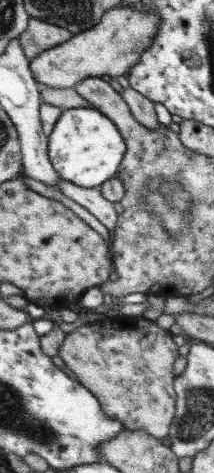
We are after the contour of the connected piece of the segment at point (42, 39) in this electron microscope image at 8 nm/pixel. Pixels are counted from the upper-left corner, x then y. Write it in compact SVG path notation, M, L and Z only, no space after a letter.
M30 18L25 31L17 38L21 51L24 51L25 59L30 62L47 49L64 43L71 36L72 33L54 24L48 25L37 18Z

